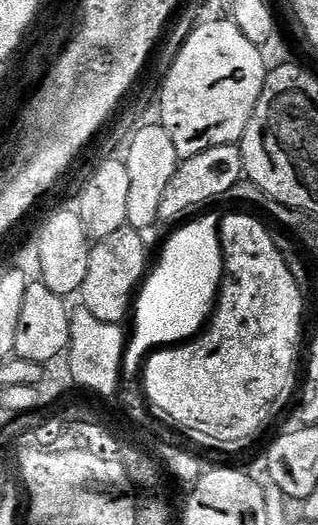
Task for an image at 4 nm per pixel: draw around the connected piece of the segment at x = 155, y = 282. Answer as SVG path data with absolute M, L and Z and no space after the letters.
M205 215L202 219L197 219L194 223L186 222L185 228L182 231L177 231L165 243L165 252L161 255L161 260L157 263L157 268L148 272L147 278L144 280L143 286L140 288L139 294L135 299L135 319L137 315L137 324L133 327L133 335L131 331L131 338L127 343L127 351L130 356L141 355L140 357L148 356L150 353L164 349L170 345L181 345L186 341L192 340L206 326L207 320L210 318L211 312L215 307L215 300L219 295L219 288L223 278L223 256L221 254L221 237L219 234L219 219L218 216Z

